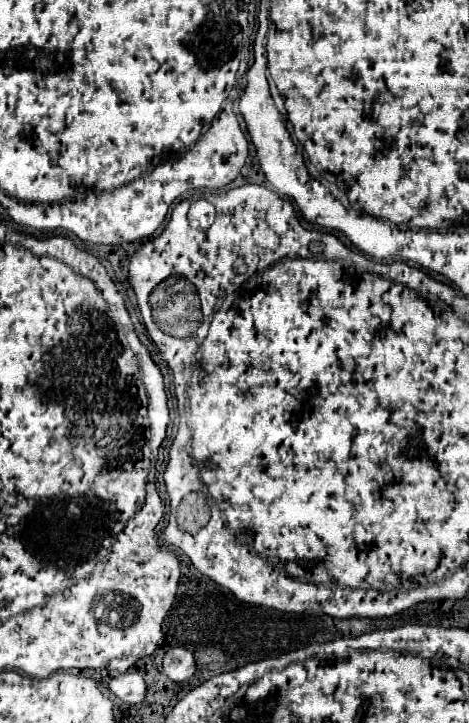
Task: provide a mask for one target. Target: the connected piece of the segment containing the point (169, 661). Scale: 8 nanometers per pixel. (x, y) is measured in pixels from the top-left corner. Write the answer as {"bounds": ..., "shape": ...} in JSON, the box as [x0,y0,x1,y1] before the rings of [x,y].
{"bounds":[163,647,195,683],"shape":[[[171,647],[163,657],[163,671],[175,683],[187,681],[195,673],[193,655],[185,647]]]}

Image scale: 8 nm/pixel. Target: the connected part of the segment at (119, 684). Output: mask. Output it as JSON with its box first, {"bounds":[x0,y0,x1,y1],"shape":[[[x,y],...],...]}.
{"bounds":[109,671,145,703],"shape":[[[137,671],[117,675],[109,681],[109,691],[125,703],[141,703],[145,699],[145,681]]]}

